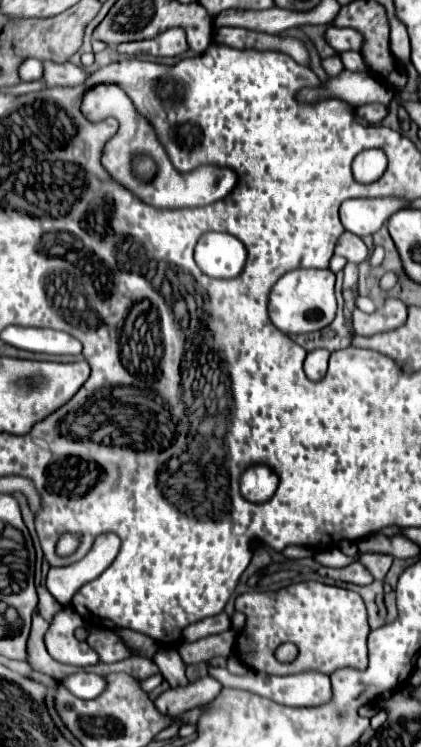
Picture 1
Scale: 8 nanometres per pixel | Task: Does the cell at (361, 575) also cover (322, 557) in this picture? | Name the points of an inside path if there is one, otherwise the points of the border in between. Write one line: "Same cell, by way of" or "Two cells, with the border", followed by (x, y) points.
Two cells, with the border (322, 566), (332, 568), (345, 568), (346, 566), (349, 566), (351, 563), (357, 561)

